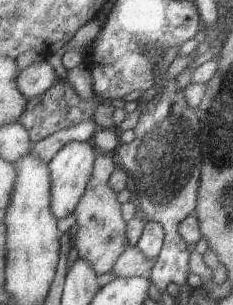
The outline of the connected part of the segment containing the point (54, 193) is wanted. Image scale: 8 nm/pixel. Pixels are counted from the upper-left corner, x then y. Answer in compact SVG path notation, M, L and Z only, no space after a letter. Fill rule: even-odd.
M71 141L47 163L53 216L59 219L74 212L87 188L95 155L90 142Z

